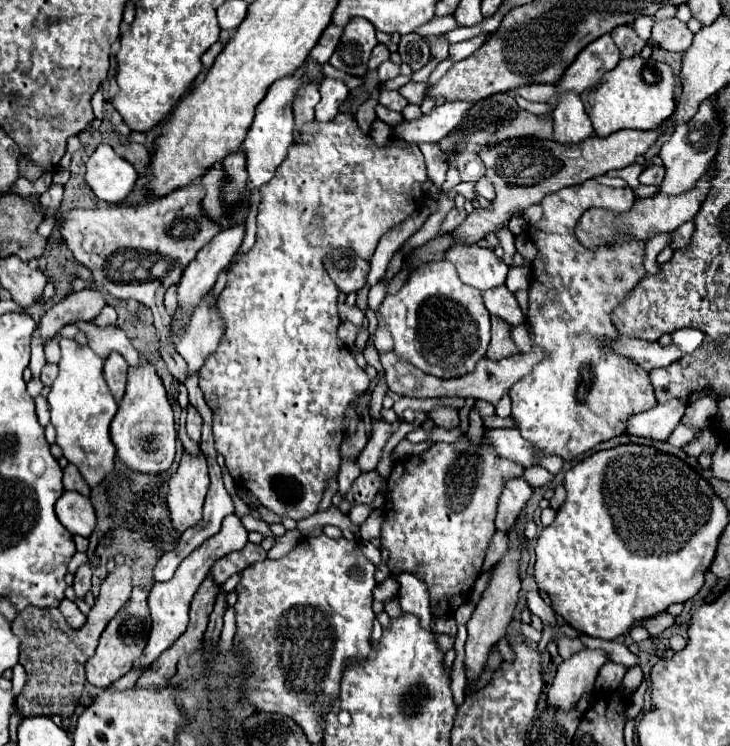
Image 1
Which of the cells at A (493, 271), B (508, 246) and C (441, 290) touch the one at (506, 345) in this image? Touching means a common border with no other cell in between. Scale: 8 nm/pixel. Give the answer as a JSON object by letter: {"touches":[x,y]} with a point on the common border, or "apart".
{"A":"apart","B":"apart","C":{"touches":[489,335]}}

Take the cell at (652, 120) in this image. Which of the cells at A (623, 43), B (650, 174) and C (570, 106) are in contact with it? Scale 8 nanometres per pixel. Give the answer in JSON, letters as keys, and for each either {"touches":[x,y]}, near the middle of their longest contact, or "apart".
{"A":{"touches":[631,56]},"B":"apart","C":{"touches":[587,114]}}

